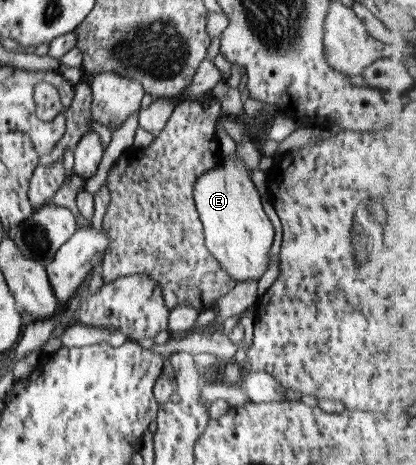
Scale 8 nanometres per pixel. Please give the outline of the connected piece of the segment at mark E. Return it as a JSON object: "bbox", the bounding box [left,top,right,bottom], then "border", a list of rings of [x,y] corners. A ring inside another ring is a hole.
{"bbox":[193,156,274,280],"border":[[[242,156],[222,158],[219,164],[196,180],[193,197],[201,223],[204,244],[220,266],[236,280],[256,280],[266,272],[274,227],[264,212],[260,193],[252,182]]]}

